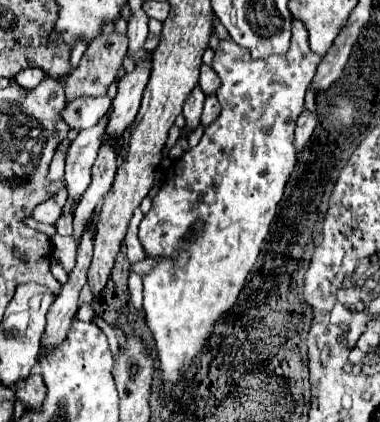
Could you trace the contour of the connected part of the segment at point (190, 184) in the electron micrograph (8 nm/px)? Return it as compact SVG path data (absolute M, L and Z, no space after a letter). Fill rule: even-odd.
M297 20L293 22L291 48L285 56L253 60L247 50L239 48L231 40L223 40L215 52L213 70L221 78L221 88L217 90L221 114L211 126L205 128L201 142L195 148L189 148L169 168L169 176L173 178L165 178L163 186L153 198L153 208L147 212L147 216L143 216L139 224L139 240L147 256L175 256L175 260L161 262L159 268L151 270L143 278L143 310L157 348L159 378L163 382L163 402L173 396L173 388L193 366L195 356L211 338L215 324L237 304L247 276L261 254L261 246L269 234L277 204L283 198L285 184L295 166L293 130L297 118L305 110L305 92L315 76L319 62L321 58L309 50L307 30L303 28L303 24L297 24ZM197 220L203 220L207 224L205 234L185 244L185 248L177 248L181 238L189 234L191 224Z

